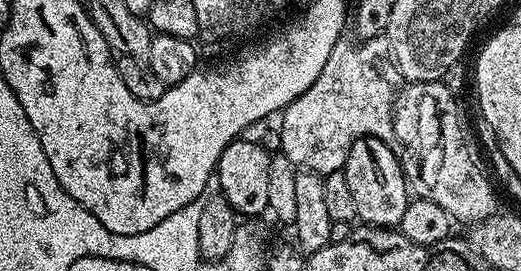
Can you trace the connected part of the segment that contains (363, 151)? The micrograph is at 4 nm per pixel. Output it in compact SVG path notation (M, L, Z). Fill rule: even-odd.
M362 137L353 143L353 147L349 147L349 155L341 165L345 183L349 183L349 191L353 191L353 203L357 203L357 218L367 227L398 227L401 215L405 215L409 200L409 182L396 150L394 153L391 148L388 142L376 137Z

